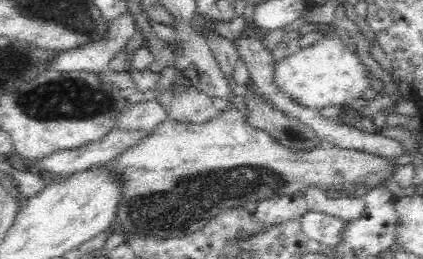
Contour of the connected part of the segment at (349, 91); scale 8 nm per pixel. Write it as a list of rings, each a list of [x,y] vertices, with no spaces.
[[[323,37],[313,45],[296,48],[296,52],[275,62],[273,85],[296,104],[319,111],[326,106],[340,106],[354,98],[368,96],[366,74],[372,78],[357,53],[350,51],[344,41]]]

